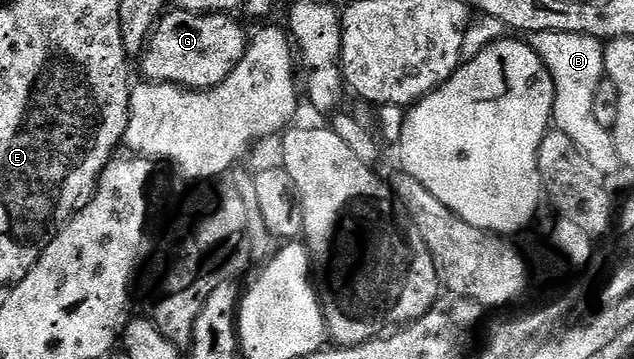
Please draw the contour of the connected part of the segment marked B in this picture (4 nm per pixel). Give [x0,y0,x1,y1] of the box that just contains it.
[530,30,617,170]

